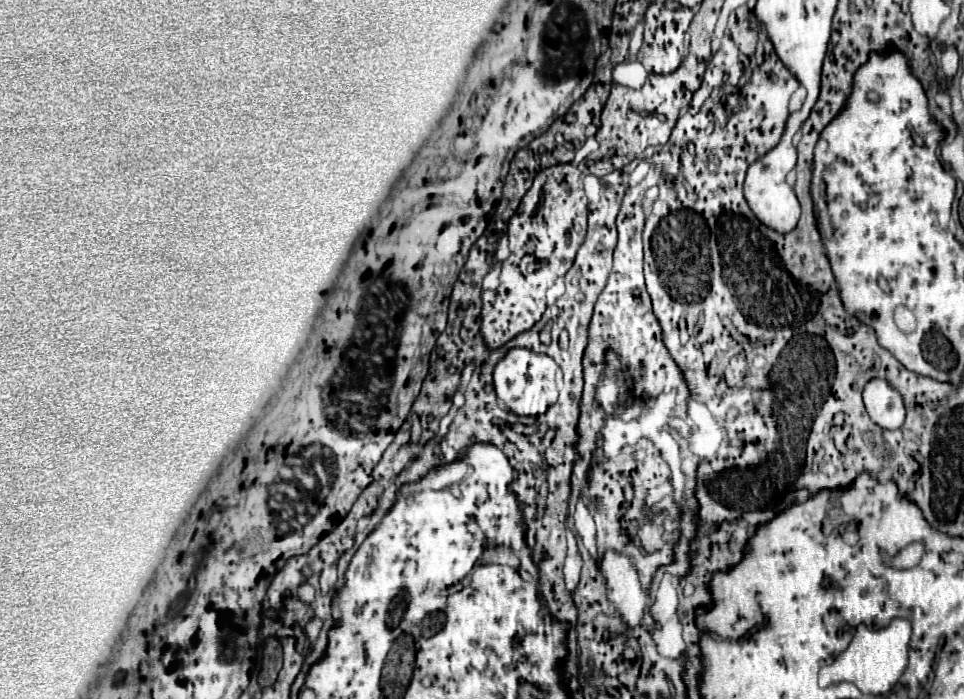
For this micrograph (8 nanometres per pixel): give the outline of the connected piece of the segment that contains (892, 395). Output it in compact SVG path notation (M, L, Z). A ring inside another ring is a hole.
M870 380L862 392L868 416L884 430L896 430L902 426L906 410L900 394L886 380Z

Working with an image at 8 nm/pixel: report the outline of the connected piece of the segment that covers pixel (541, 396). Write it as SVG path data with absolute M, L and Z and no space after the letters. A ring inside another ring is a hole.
M512 348L494 368L494 390L506 410L516 416L542 416L556 400L556 362L546 354L536 354L528 348Z

